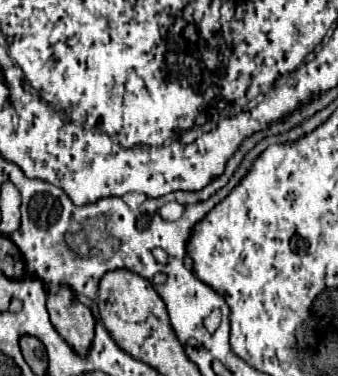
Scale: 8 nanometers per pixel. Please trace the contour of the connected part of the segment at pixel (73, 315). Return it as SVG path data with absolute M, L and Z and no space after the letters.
M61 285L57 293L49 293L47 297L47 311L51 317L53 327L57 333L81 355L87 353L91 339L93 339L93 327L95 319L85 305L71 305L73 291L67 285Z

